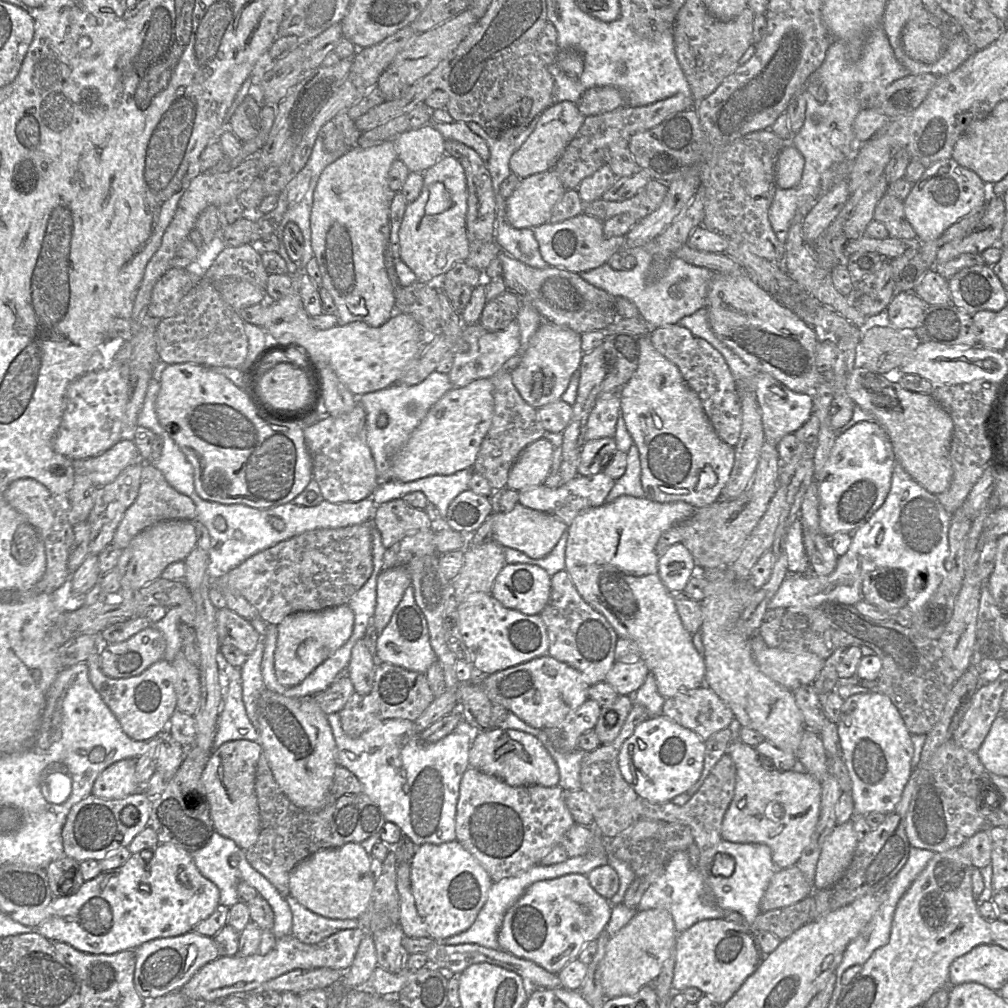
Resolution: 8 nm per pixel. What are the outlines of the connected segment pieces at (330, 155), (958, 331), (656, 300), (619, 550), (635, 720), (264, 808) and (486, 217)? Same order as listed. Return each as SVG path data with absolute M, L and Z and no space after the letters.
M317 138L315 140L311 155L306 163L306 165L303 167L303 169L293 178L291 179L284 190L286 190L286 195L287 195L287 210L283 215L283 218L276 230L276 234L278 239L279 239L279 249L277 253L284 259L287 265L287 270L288 274L294 274L297 269L298 269L298 264L295 263L290 259L290 257L287 254L286 248L283 243L283 229L285 225L288 222L293 222L295 223L302 235L305 235L304 238L304 243L306 245L311 245L311 227L310 227L310 215L311 215L311 208L313 204L313 195L314 195L314 190L316 188L317 182L319 180L319 177L322 173L322 171L325 169L326 166L337 160L339 157L344 155L350 148L348 146L344 146L341 149L339 149L336 152L328 152L325 147L324 147L324 138Z
M952 302L928 305L915 333L920 343L985 348L977 335L972 315Z
M646 246L620 249L621 256L631 254L636 259L636 265L630 270L614 270L605 263L595 269L578 273L582 279L591 285L600 288L613 297L624 297L632 301L638 308L640 316L652 327L661 328L671 324L677 324L683 317L689 316L707 305L707 294L709 286L716 272L690 264L680 258L672 257L663 277L657 282L650 280L650 268L653 261L653 253Z
M621 496L611 503L582 511L568 527L565 571L583 600L606 618L618 637L637 643L641 660L655 677L658 693L664 699L705 685L704 657L695 649L692 635L682 624L673 595L659 577L659 557L655 551L661 534L689 518L695 509L684 501L660 503L646 497Z
M634 704L618 736L608 744L601 744L593 751L587 752L581 763L581 790L588 793L595 806L594 827L604 838L613 838L640 819L637 811L639 796L623 778L618 756L623 743L633 734L635 728L650 717L647 709Z
M263 752L257 761L255 793L260 814L257 842L245 851L248 863L262 874L284 899L290 895L289 878L295 866L309 855L323 849L339 848L346 843L361 844L380 833L386 819L376 803L364 792L357 777L337 765L326 804L319 810L307 811L294 805L277 784Z
M445 139L444 146L446 154L456 158L461 163L465 171L468 205L466 213L466 229L469 241L494 240L497 204L487 163L475 150L457 140Z

